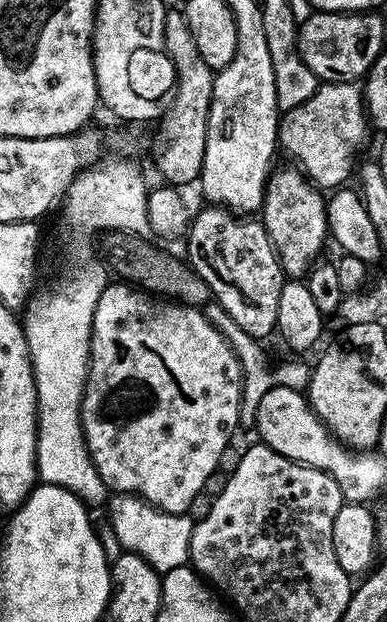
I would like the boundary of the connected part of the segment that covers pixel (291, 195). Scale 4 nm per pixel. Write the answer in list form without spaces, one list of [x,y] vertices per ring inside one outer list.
[[[297,167],[271,171],[266,181],[266,193],[262,203],[260,219],[282,264],[287,277],[302,278],[309,273],[312,265],[319,259],[318,251],[328,240],[326,226],[326,200],[323,193],[311,184]]]

